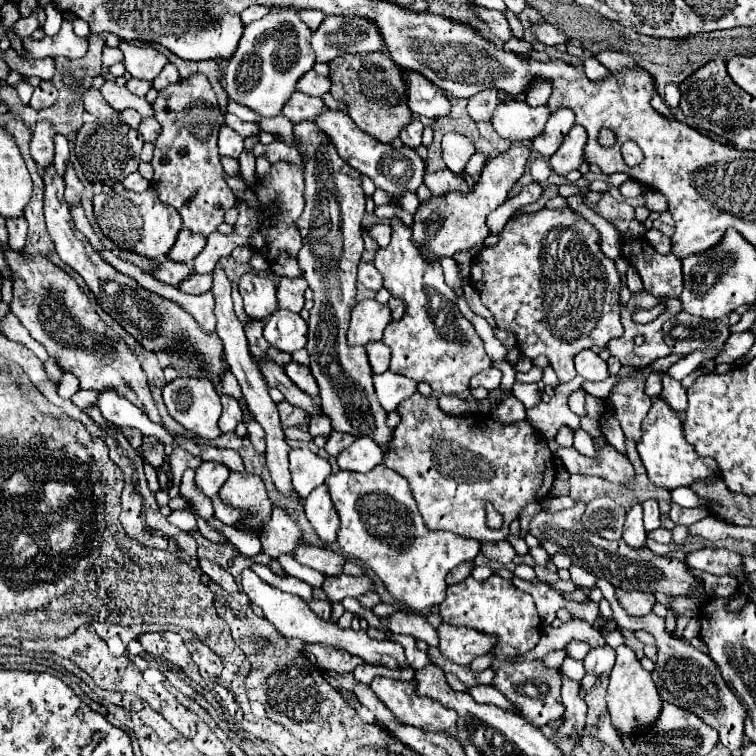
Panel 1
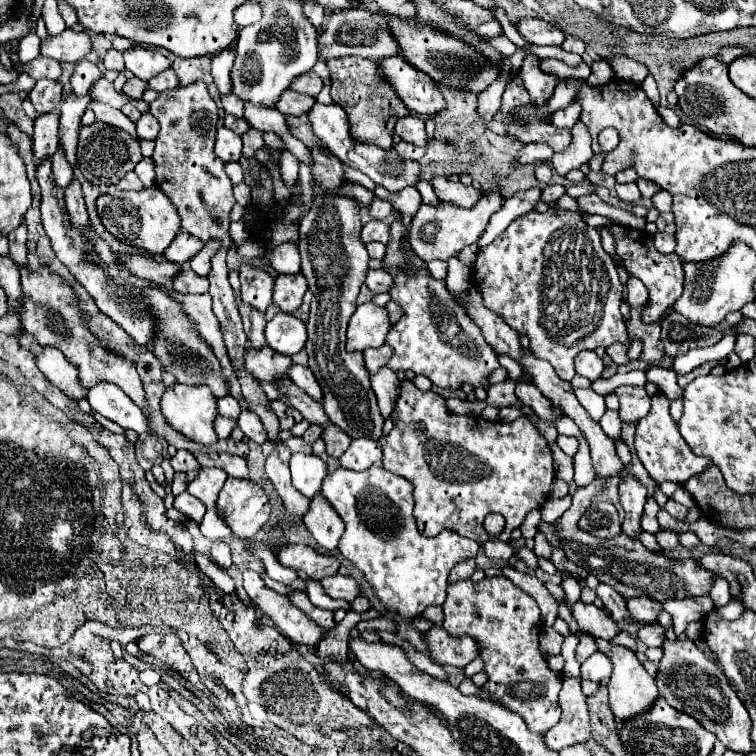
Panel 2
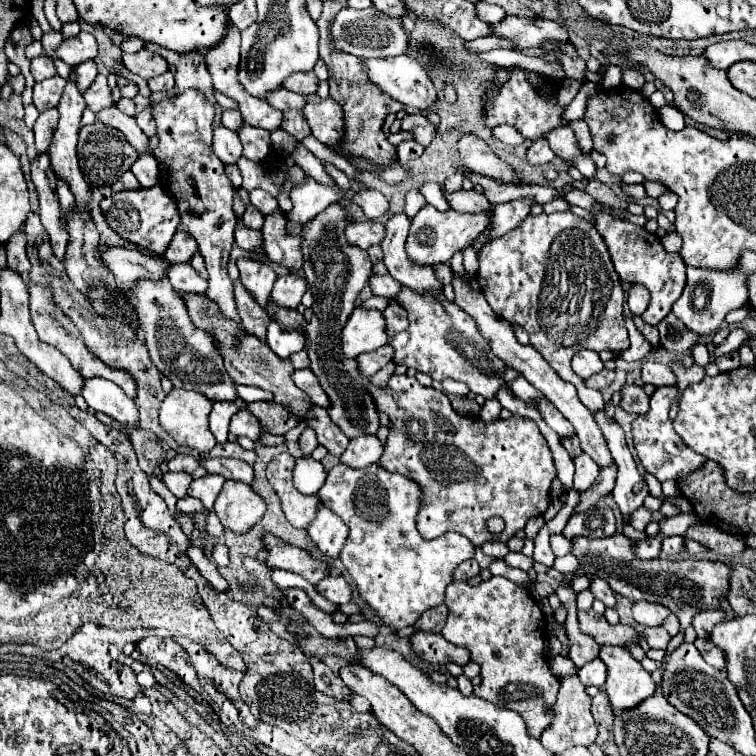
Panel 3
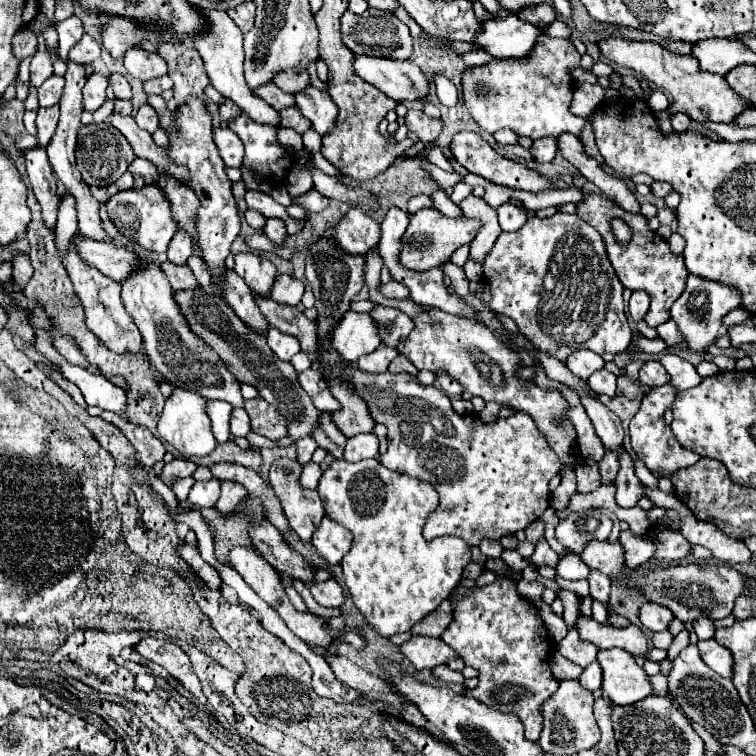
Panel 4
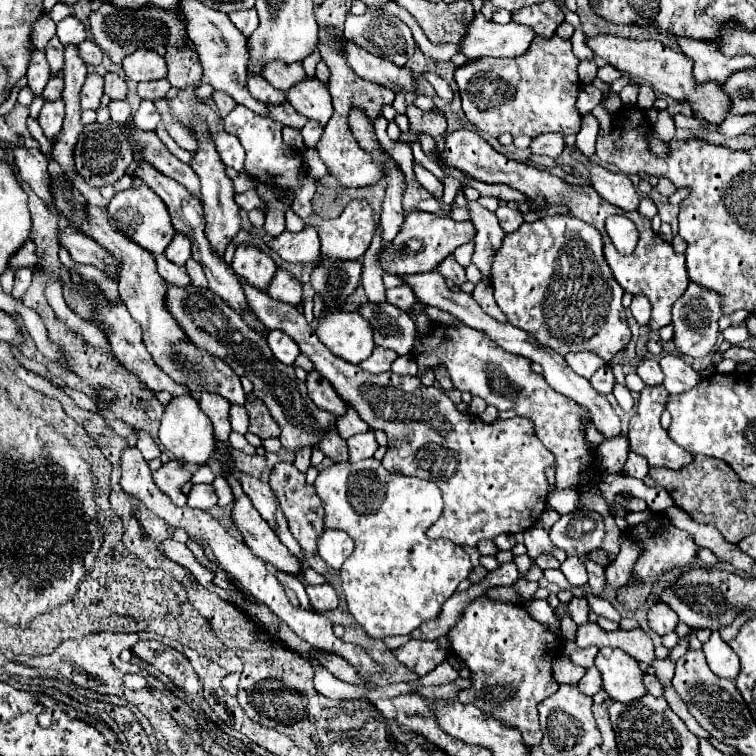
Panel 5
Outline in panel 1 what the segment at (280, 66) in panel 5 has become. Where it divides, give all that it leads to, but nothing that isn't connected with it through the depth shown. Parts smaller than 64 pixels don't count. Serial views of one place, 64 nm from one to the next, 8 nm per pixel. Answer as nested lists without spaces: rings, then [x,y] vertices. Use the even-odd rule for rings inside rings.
[[[310,70],[310,72],[306,72],[306,74],[298,80],[296,90],[304,92],[304,94],[308,94],[308,96],[322,96],[324,92],[330,90],[330,80],[328,80],[328,78],[322,78],[322,76],[318,76],[314,70]]]

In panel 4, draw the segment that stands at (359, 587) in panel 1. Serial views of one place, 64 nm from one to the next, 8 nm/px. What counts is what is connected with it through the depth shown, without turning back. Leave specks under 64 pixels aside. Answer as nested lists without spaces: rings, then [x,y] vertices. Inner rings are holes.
[[[326,580],[322,584],[310,584],[310,592],[320,606],[338,608],[344,602],[344,590],[336,580]]]

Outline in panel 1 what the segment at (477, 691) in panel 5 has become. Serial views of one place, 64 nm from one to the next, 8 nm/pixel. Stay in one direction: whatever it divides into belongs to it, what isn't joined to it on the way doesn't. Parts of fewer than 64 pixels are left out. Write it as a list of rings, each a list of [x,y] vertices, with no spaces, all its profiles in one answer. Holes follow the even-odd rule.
[[[496,574],[484,582],[476,582],[472,576],[468,576],[466,580],[448,586],[446,600],[440,604],[440,618],[450,626],[466,626],[496,636],[496,644],[490,650],[490,656],[494,658],[492,686],[500,690],[532,726],[544,730],[550,722],[564,714],[560,700],[560,672],[546,668],[542,660],[514,662],[514,656],[530,652],[540,638],[542,624],[532,596],[514,588],[510,580],[504,580]]]

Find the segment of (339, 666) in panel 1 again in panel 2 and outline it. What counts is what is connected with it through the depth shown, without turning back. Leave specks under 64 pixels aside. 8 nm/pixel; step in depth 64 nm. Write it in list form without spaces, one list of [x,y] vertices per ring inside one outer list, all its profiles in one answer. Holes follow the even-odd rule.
[[[370,609],[364,613],[348,611],[344,619],[336,624],[334,630],[330,630],[326,638],[320,640],[320,644],[316,646],[319,656],[332,656],[338,662],[346,662],[348,660],[347,641],[351,629],[360,621],[378,618],[380,615],[381,613],[375,609]]]

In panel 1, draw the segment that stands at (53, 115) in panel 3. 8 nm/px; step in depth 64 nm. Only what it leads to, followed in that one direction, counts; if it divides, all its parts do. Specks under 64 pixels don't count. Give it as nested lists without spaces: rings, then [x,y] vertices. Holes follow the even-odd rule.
[[[42,120],[34,126],[32,132],[32,144],[30,144],[30,154],[34,158],[34,162],[38,164],[38,168],[46,168],[48,164],[52,164],[54,158],[54,138],[56,138],[56,128],[50,120]]]

